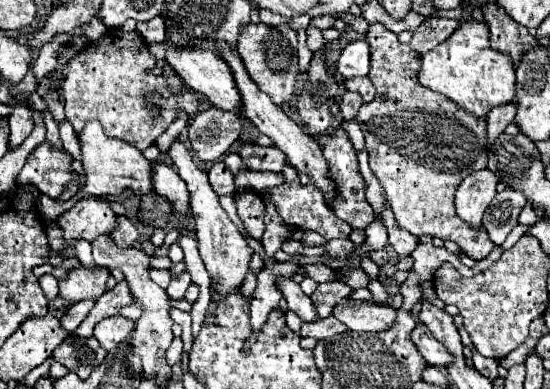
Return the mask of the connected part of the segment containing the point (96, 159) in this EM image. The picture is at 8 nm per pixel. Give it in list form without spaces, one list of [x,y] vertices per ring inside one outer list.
[[[95,119],[83,127],[81,135],[77,135],[77,141],[79,141],[81,155],[83,155],[81,163],[83,163],[83,171],[87,175],[87,185],[83,187],[83,191],[78,192],[69,201],[58,201],[42,194],[38,201],[38,209],[48,219],[55,221],[56,217],[71,209],[79,199],[86,197],[97,197],[97,195],[119,197],[123,191],[131,191],[135,195],[153,193],[153,189],[151,189],[151,167],[153,167],[153,163],[147,161],[137,147],[133,147],[121,139],[109,139],[103,133],[101,123],[97,123]]]

